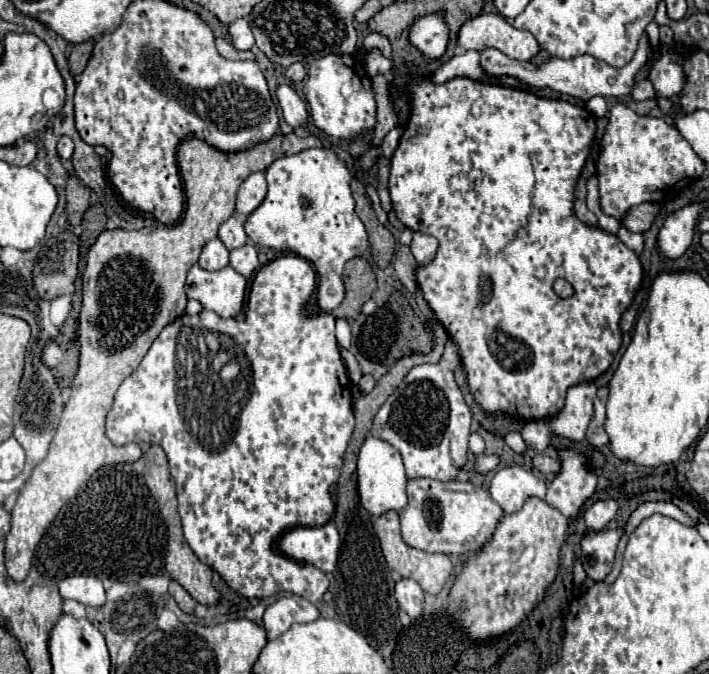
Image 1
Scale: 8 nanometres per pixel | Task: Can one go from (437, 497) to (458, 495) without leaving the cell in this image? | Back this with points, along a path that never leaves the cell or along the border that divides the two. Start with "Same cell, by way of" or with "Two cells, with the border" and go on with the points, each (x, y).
Same cell, by way of (448, 494)

